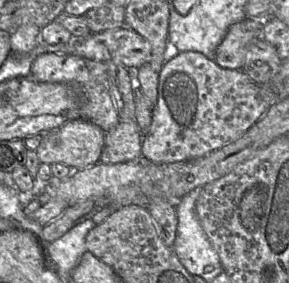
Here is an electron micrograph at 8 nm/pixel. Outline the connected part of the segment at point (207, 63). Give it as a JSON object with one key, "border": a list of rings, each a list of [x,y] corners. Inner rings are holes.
{"border":[[[187,51],[180,52],[167,60],[160,71],[158,84],[158,98],[153,107],[152,122],[148,133],[142,138],[142,155],[154,164],[170,164],[175,162],[190,161],[203,157],[222,146],[231,143],[245,134],[268,110],[268,106],[263,100],[259,84],[255,83],[242,69],[227,69],[220,67],[215,61],[208,59],[200,52]]]}

